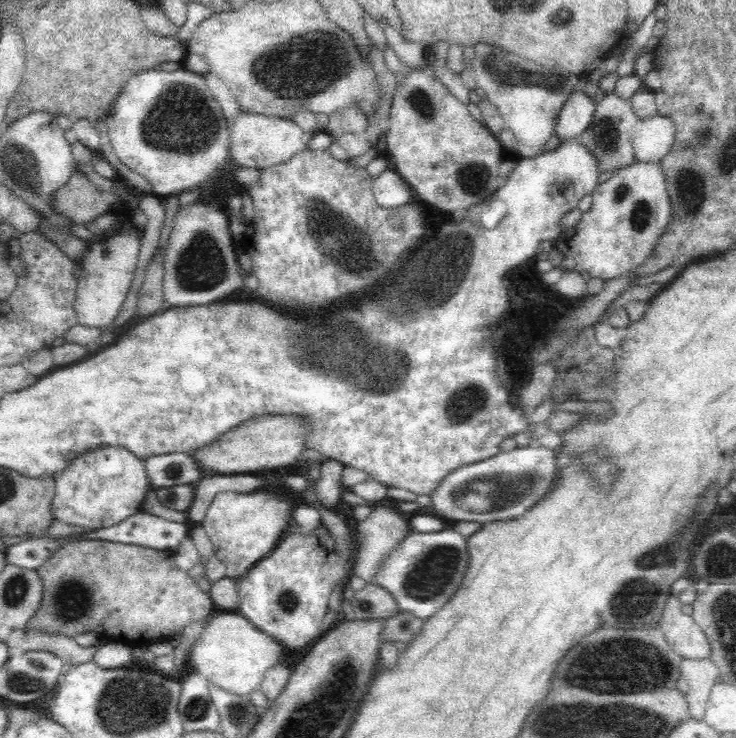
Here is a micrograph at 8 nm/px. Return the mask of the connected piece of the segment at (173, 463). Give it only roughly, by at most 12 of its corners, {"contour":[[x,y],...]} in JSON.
{"contour":[[186,453],[152,455],[152,488],[196,484],[202,468]]}

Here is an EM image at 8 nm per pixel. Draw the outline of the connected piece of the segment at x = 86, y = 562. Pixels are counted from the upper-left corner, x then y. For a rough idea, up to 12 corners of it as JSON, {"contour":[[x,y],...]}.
{"contour":[[62,540],[25,626],[125,644],[214,613],[174,550]]}

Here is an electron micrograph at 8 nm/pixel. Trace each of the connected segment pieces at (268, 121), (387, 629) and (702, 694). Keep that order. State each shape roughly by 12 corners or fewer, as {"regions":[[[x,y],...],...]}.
{"regions":[[[244,112],[233,120],[229,156],[268,168],[308,148],[320,132],[293,119]],[[400,612],[387,618],[381,642],[413,641],[423,620]],[[684,660],[680,678],[689,716],[703,720],[710,689],[720,679],[709,660]]]}

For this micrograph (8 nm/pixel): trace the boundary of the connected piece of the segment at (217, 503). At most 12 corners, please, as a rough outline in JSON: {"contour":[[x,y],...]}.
{"contour":[[218,492],[201,525],[226,577],[272,554],[292,521],[280,494]]}

